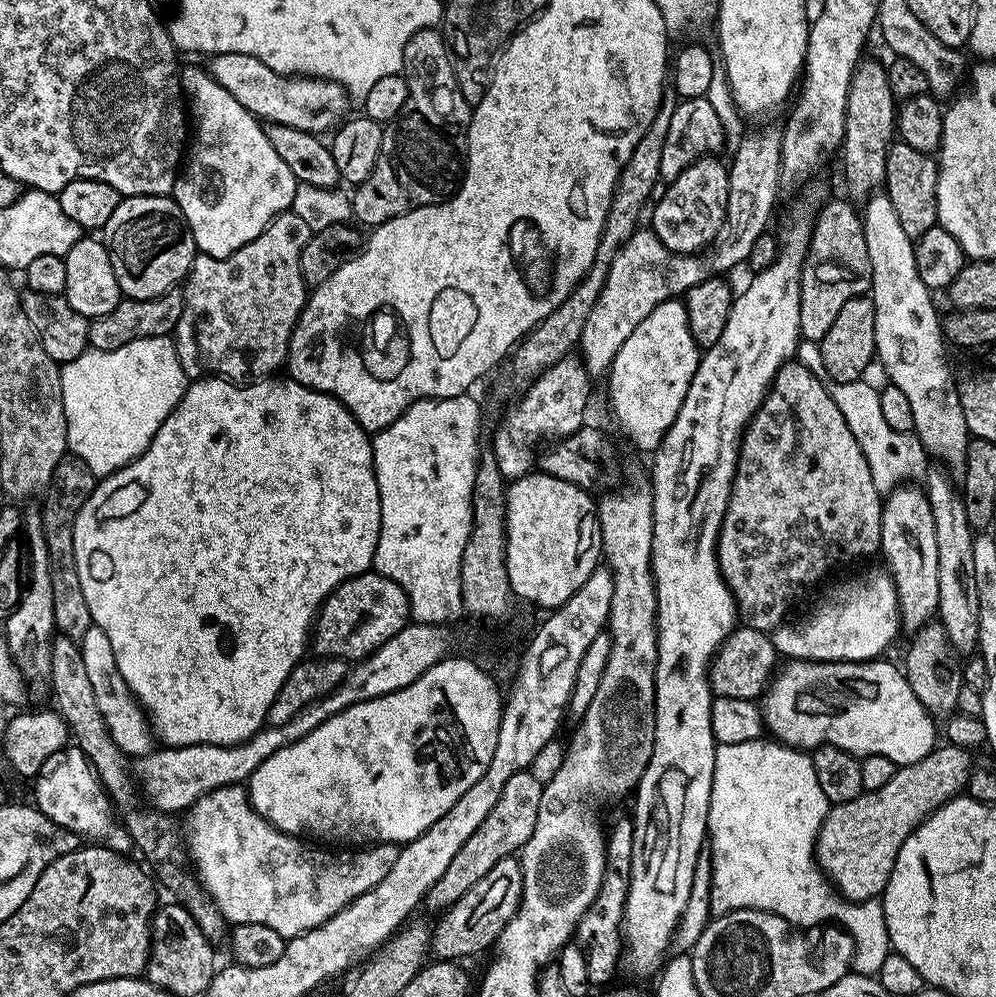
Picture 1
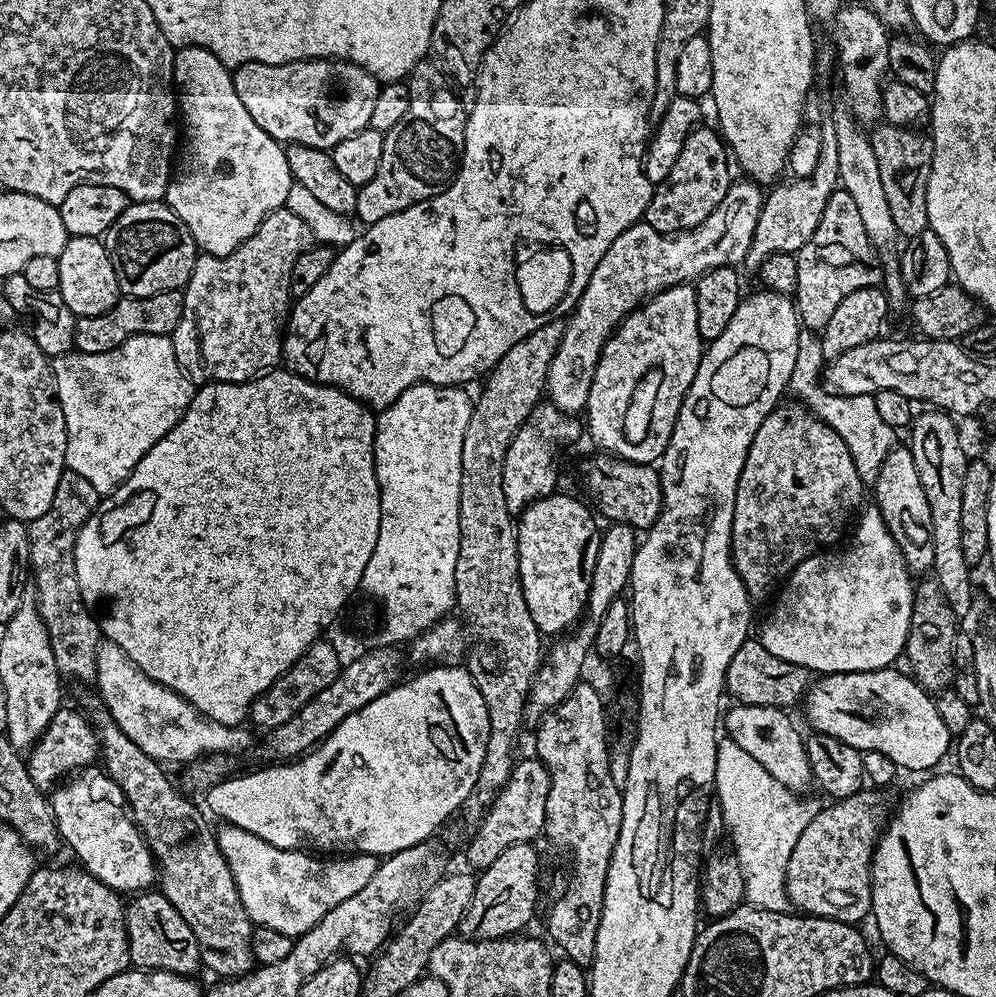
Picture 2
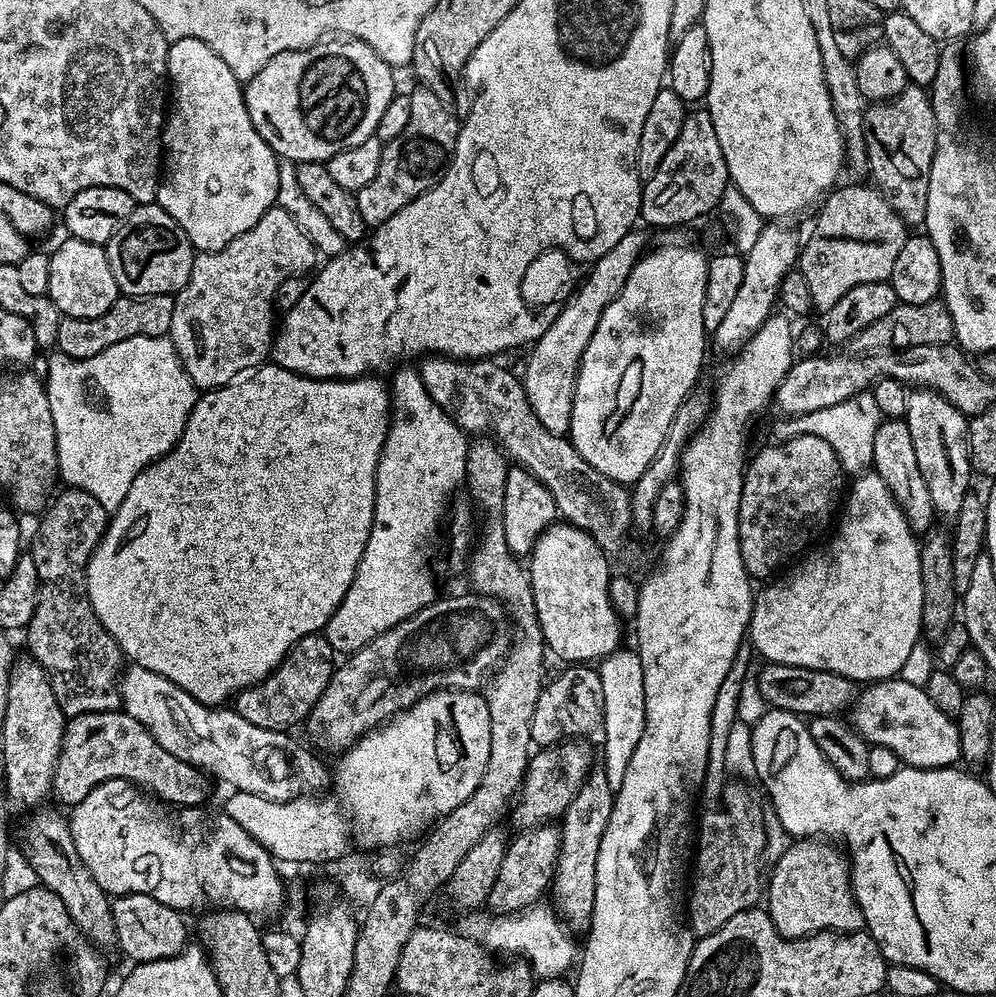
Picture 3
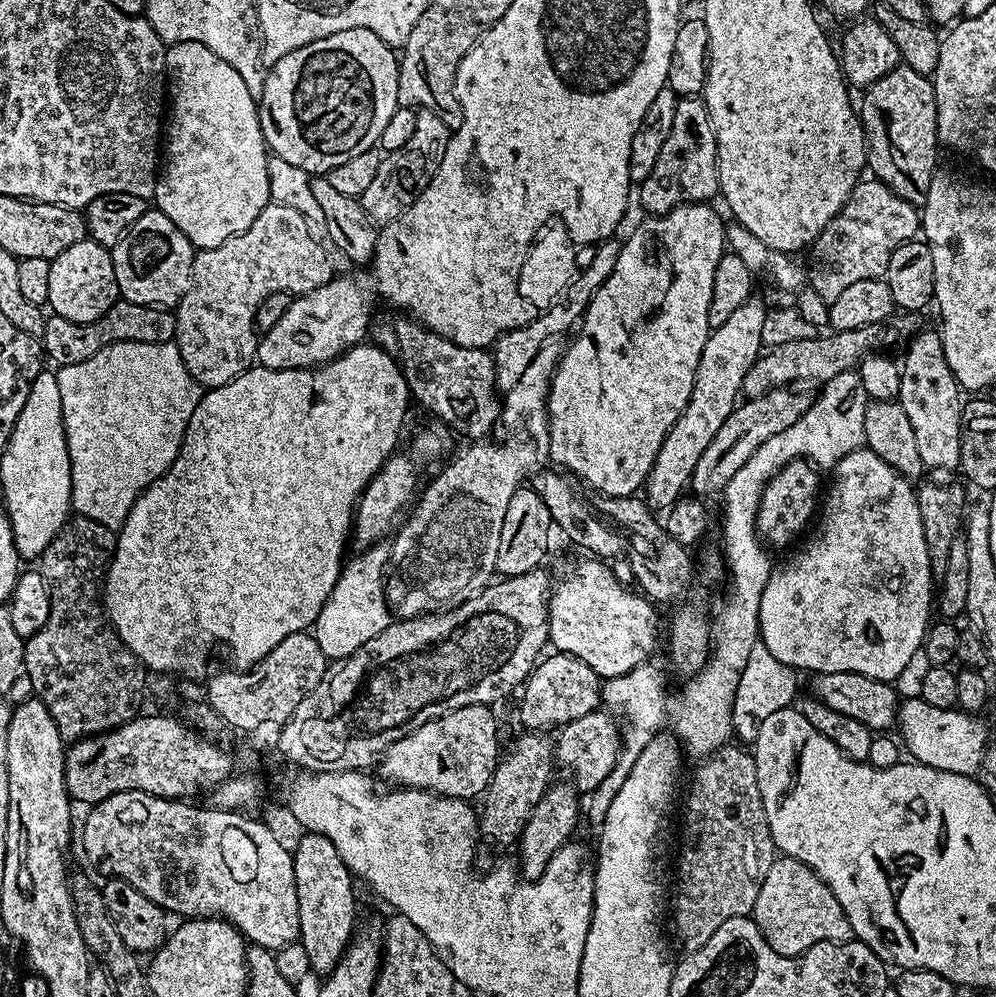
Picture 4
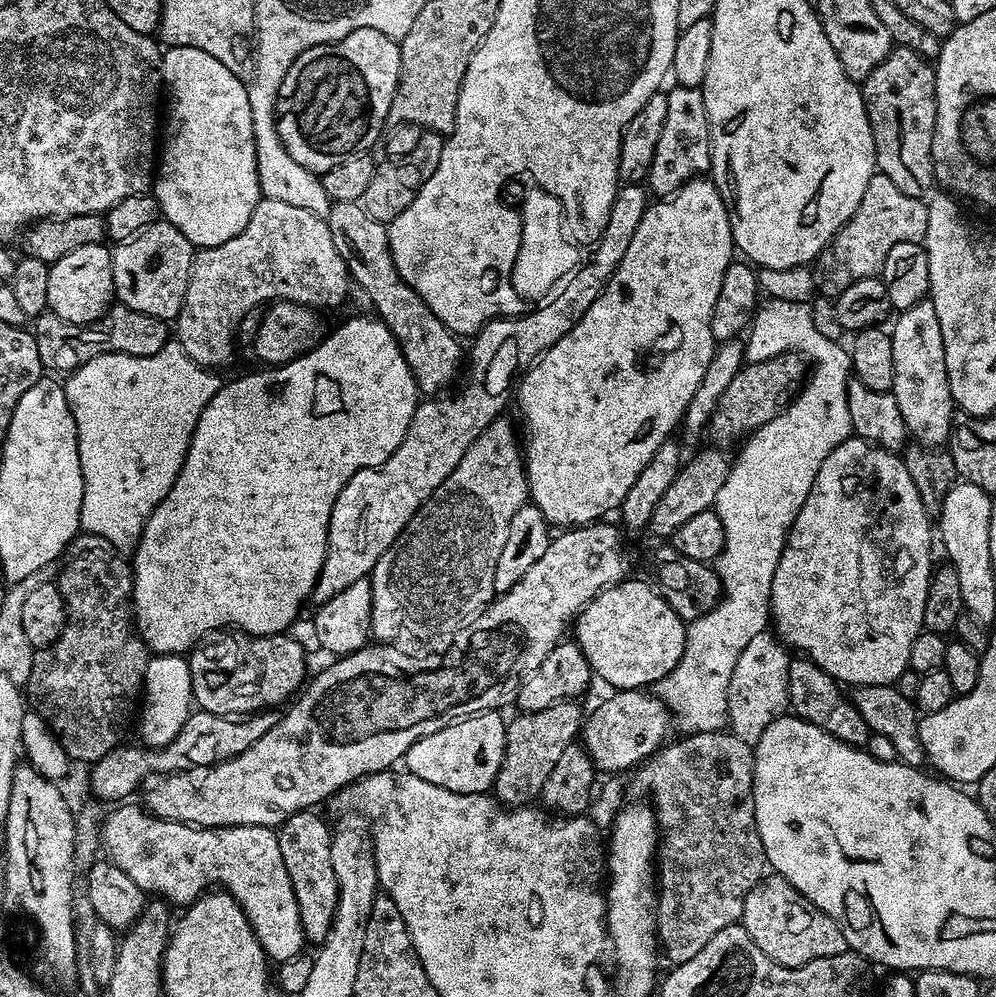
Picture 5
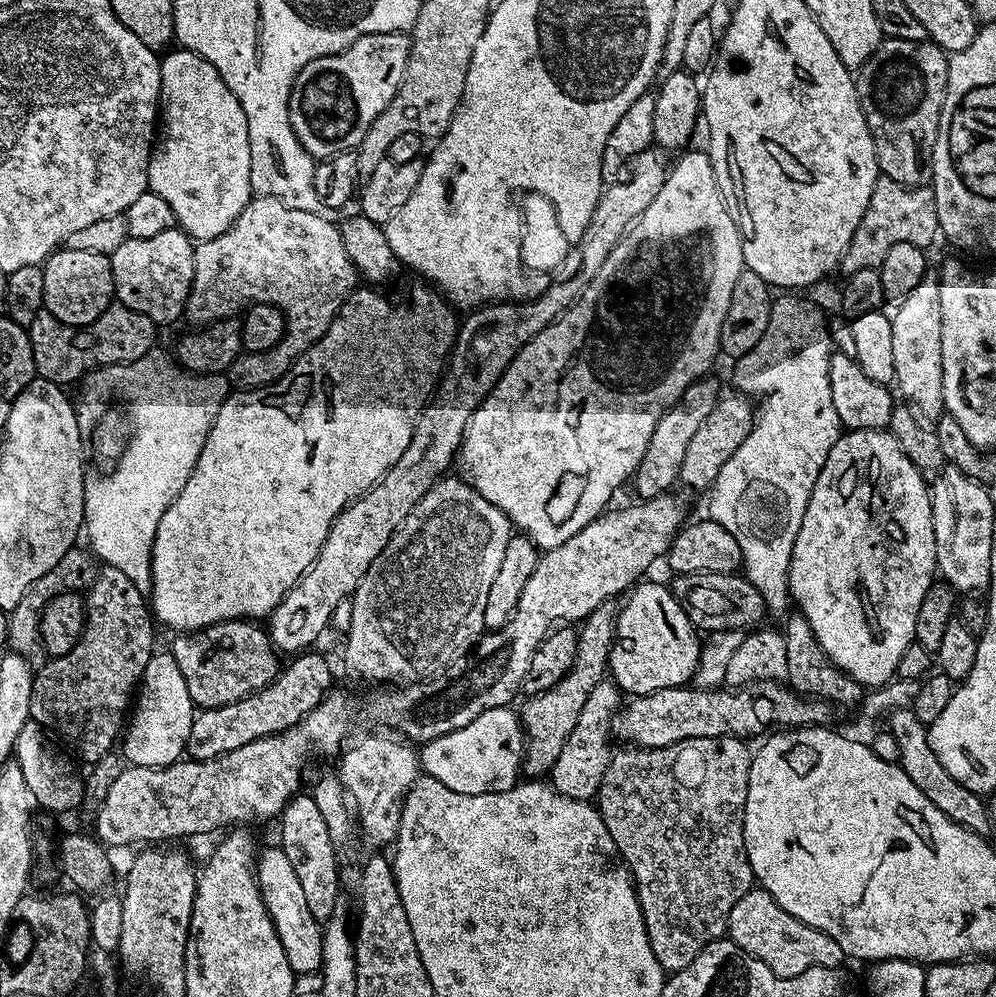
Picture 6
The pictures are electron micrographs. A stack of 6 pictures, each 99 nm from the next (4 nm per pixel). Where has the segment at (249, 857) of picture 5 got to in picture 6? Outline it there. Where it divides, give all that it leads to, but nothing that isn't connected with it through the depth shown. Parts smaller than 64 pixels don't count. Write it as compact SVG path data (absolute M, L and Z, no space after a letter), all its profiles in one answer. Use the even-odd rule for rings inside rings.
M273 846L259 853L256 862L256 882L264 905L268 907L270 918L274 922L274 930L282 942L282 950L286 950L286 962L290 962L293 973L310 974L320 970L322 962L321 921L310 914L306 903L306 894L298 883L298 874L294 874L294 866L290 866L290 858L286 858L283 848Z

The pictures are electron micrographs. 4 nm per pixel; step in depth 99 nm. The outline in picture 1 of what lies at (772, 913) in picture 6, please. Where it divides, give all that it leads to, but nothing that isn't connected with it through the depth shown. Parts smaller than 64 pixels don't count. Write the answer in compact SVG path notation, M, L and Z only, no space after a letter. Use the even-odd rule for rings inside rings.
M945 743L933 748L926 758L897 767L886 786L864 791L850 802L831 805L817 835L815 856L820 870L845 901L874 900L883 893L902 842L934 810L967 789L974 767L972 756L967 748Z

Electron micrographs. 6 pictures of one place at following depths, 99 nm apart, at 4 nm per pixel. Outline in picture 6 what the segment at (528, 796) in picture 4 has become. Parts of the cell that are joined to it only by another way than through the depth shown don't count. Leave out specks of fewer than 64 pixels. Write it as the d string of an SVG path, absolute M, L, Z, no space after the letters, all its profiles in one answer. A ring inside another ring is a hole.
M601 606L584 617L578 628L576 657L570 670L557 684L550 686L550 690L529 695L528 701L518 708L520 725L524 728L522 772L525 777L544 778L551 773L558 754L562 754L562 746L566 746L566 738L570 738L574 726L578 726L578 717L582 715L582 706L586 706L586 698L590 698L590 690L605 680L608 655L616 638L617 615L615 607Z

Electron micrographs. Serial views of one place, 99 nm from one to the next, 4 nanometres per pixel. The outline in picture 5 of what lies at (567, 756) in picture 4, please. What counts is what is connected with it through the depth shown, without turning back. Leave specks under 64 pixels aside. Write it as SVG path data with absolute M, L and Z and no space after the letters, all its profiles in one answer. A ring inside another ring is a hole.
M625 688L623 690L613 691L611 694L608 695L612 696L606 697L605 700L602 701L601 704L593 710L593 712L589 711L587 713L586 719L584 721L584 727L582 729L582 743L585 750L588 751L588 753L590 754L590 758L592 759L592 765L594 765L595 768L597 768L597 770L599 770L601 773L606 772L604 774L624 774L626 773L624 771L626 771L627 768L629 768L629 770L635 769L637 766L643 764L645 760L655 756L656 753L660 751L662 745L665 743L665 741L669 739L669 737L667 738L668 731L673 731L674 719L667 705L665 705L663 701L661 701L659 697L657 697L651 691L641 690L638 688Z

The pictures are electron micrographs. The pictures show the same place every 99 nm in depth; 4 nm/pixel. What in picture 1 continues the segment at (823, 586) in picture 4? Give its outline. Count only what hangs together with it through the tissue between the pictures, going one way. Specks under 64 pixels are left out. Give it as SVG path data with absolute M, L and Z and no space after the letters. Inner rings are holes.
M883 567L860 572L824 592L824 597L805 614L801 620L789 619L778 628L772 629L772 645L781 657L791 660L876 660L892 644L896 631L901 631L900 607L896 597L896 587L892 575Z

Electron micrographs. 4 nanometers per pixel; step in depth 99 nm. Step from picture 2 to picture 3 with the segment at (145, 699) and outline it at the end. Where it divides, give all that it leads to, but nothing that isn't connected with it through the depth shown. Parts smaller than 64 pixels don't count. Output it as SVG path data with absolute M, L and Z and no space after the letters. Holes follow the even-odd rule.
M129 663L121 671L119 686L122 711L142 722L142 726L154 734L162 750L170 750L174 758L182 758L182 762L190 762L190 766L207 772L209 777L229 784L229 789L258 794L271 800L292 800L295 796L329 787L329 765L327 768L310 749L303 748L294 737L288 736L292 734L287 731L254 726L254 722L246 722L246 718L242 718L242 714L238 714L232 706L209 706L198 702L186 690L182 690L182 686L170 682L170 678L162 678L162 674L154 674L154 670L146 670L146 666Z

